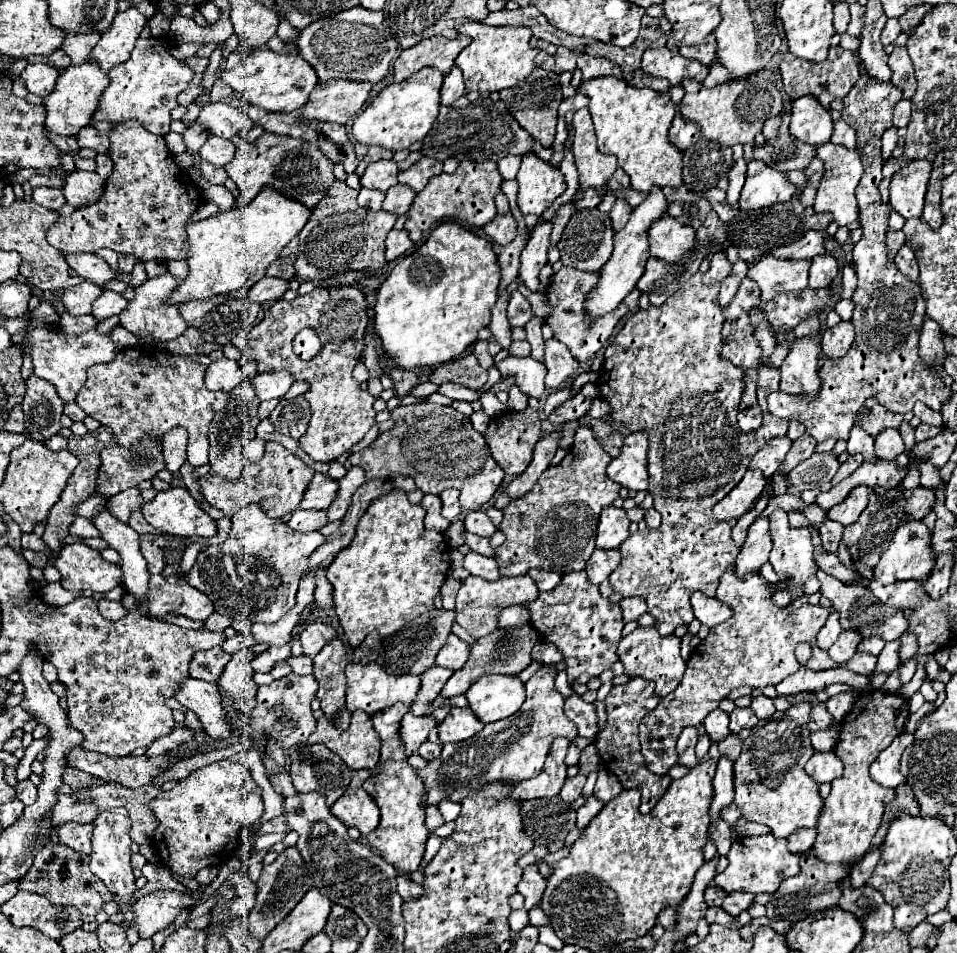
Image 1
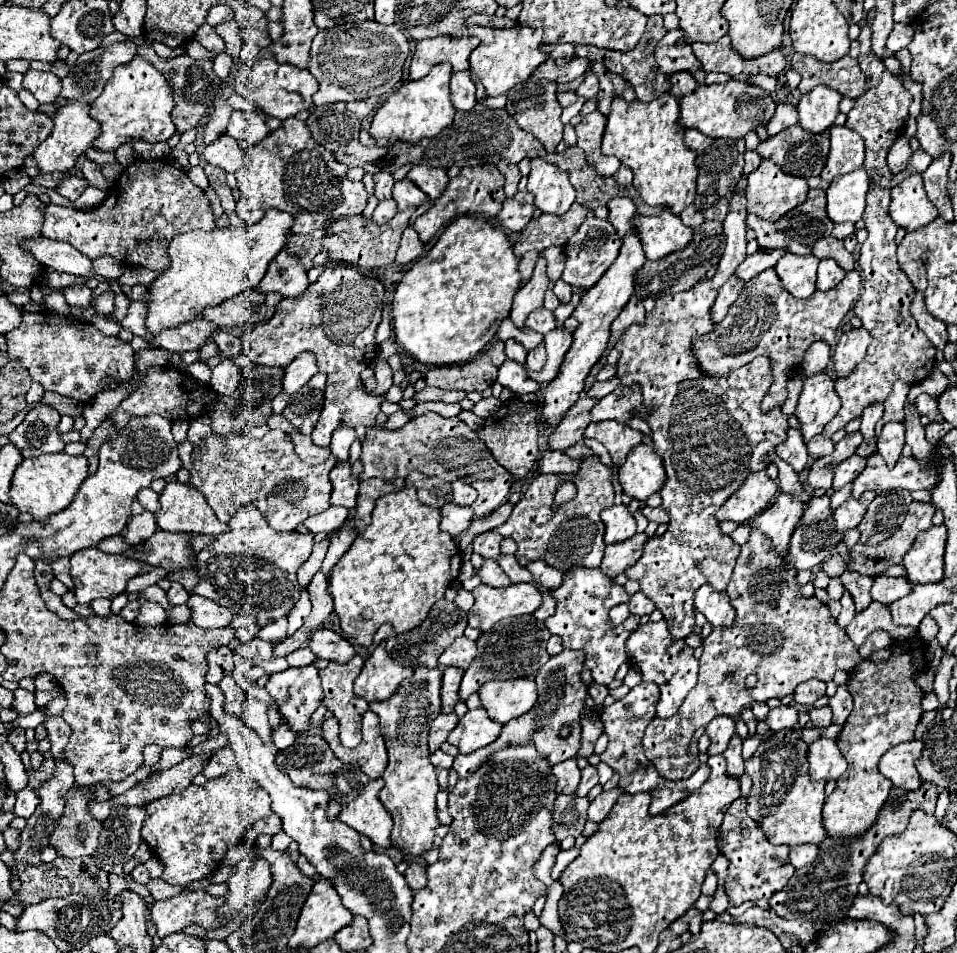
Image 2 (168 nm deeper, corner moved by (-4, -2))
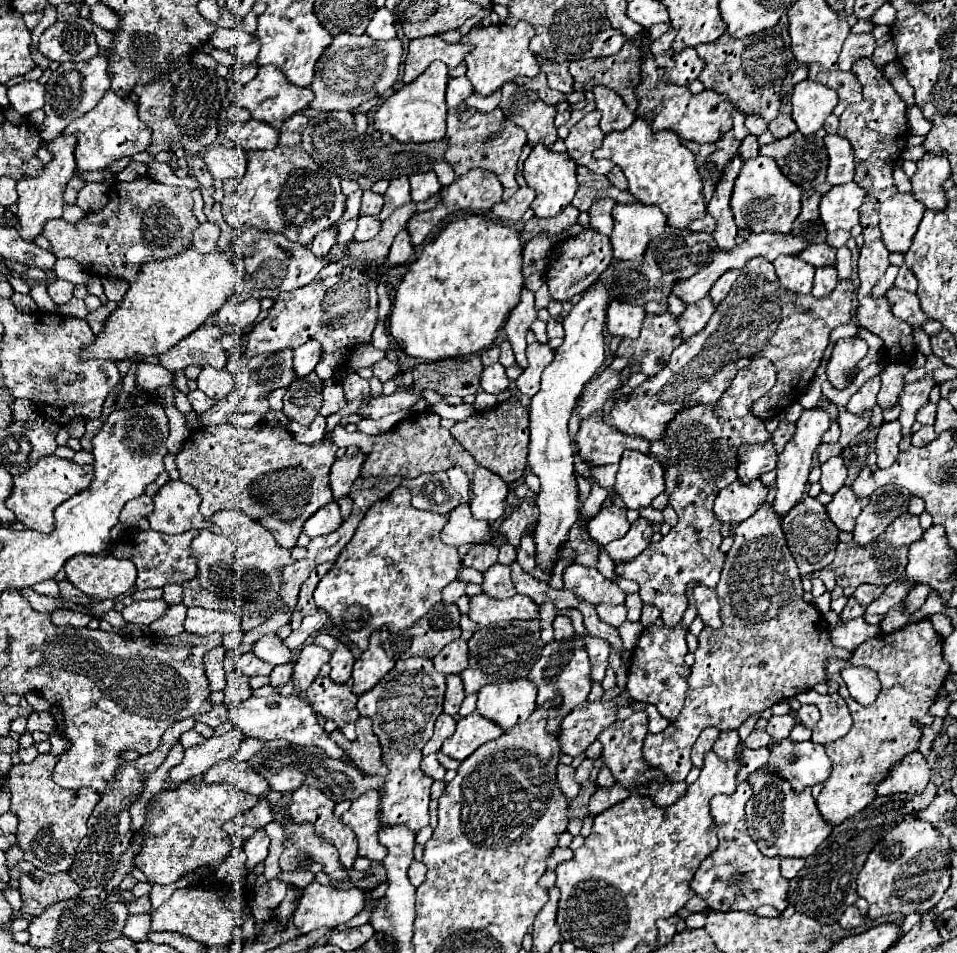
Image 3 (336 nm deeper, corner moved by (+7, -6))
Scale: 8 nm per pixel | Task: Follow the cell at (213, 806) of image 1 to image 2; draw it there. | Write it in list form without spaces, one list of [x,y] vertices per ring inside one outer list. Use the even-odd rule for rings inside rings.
[[[230,770],[204,786],[190,784],[182,794],[170,794],[148,804],[148,818],[142,826],[142,840],[164,866],[162,880],[184,886],[202,880],[218,870],[228,848],[244,840],[246,830],[260,818],[272,814],[270,796],[242,770]]]

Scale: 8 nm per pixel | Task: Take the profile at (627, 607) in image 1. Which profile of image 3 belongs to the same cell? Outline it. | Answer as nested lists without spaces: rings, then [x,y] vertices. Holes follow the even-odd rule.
[[[635,592],[635,594],[629,594],[627,596],[627,600],[625,600],[625,606],[627,606],[627,620],[629,622],[637,622],[639,620],[639,616],[641,616],[641,608],[643,608],[643,602],[641,602],[641,598],[639,598],[639,594]]]

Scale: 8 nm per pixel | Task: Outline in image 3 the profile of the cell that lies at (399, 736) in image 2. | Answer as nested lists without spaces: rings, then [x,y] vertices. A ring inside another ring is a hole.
[[[411,658],[401,660],[395,664],[395,668],[383,676],[383,680],[367,692],[367,696],[359,696],[357,710],[361,716],[373,720],[373,734],[381,742],[383,750],[383,762],[389,768],[389,774],[385,776],[383,788],[379,788],[379,812],[381,812],[381,824],[387,826],[407,826],[413,832],[419,832],[429,824],[429,790],[431,790],[431,778],[427,778],[425,772],[421,772],[421,750],[427,744],[427,740],[433,734],[433,724],[437,716],[443,712],[443,694],[445,694],[445,676],[441,672],[435,672],[431,660],[423,658]]]

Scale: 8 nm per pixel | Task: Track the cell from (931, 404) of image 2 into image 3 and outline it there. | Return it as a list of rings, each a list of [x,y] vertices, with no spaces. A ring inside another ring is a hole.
[[[925,404],[917,410],[917,422],[921,424],[935,424],[935,404]]]

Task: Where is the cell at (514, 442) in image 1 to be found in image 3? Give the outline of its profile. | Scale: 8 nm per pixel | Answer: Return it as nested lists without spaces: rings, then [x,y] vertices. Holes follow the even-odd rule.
[[[511,396],[507,402],[499,402],[491,410],[479,410],[465,422],[457,422],[451,428],[455,440],[471,452],[471,456],[487,470],[499,474],[507,484],[515,484],[523,478],[527,468],[527,444],[529,444],[529,414],[519,398]]]

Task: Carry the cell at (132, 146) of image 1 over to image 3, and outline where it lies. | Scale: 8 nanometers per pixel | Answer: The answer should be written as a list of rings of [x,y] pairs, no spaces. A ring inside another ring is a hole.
[[[133,180],[115,182],[107,196],[109,202],[101,210],[85,214],[77,224],[63,222],[61,218],[45,222],[41,234],[49,240],[51,252],[55,252],[57,258],[73,258],[95,276],[113,276],[133,282],[147,260],[163,260],[189,248],[193,230],[199,226],[191,210],[193,198],[189,188],[165,186],[153,180]]]

